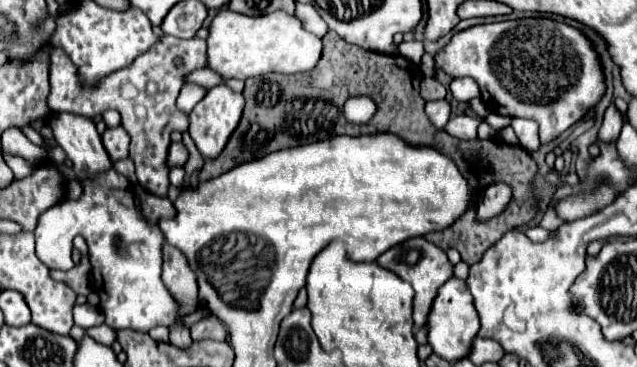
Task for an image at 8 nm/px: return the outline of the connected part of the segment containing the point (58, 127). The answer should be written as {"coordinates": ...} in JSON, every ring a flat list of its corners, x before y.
{"coordinates":[[53,113,49,123,51,123,51,129,55,133,57,145,61,145,65,149,67,157,73,161,71,169,67,169,63,165,59,167,65,173,67,181,83,181,85,177,91,177,91,175,97,175,101,171,107,171,113,165,107,151,105,151,105,147,103,147,103,143,101,143,101,135,97,133,95,123,89,117,77,115,77,113]]}

